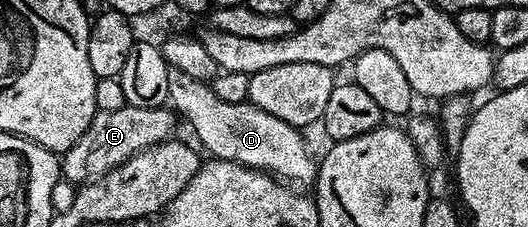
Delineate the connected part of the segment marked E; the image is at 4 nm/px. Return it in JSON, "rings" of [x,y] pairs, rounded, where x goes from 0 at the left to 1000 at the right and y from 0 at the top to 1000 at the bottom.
{"rings":[[[231,467],[222,493],[189,485],[176,511],[169,564],[131,652],[116,696],[116,767],[140,811],[172,802],[180,784],[199,775],[214,740],[237,722],[259,670],[301,626],[318,621],[331,573],[335,520],[322,480],[299,467],[297,476],[259,476],[258,467]]]}

